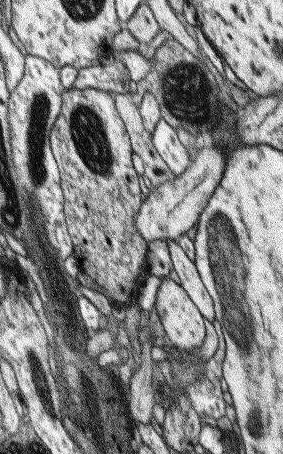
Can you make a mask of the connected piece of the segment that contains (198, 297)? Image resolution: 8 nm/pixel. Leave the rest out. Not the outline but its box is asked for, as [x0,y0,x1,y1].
[166,239,213,322]

